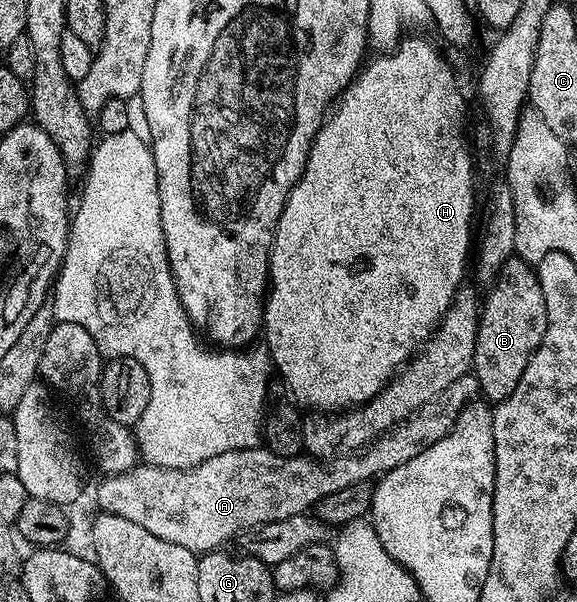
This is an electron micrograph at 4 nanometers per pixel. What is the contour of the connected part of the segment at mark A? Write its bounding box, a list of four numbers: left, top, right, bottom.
[98,372,479,553]

